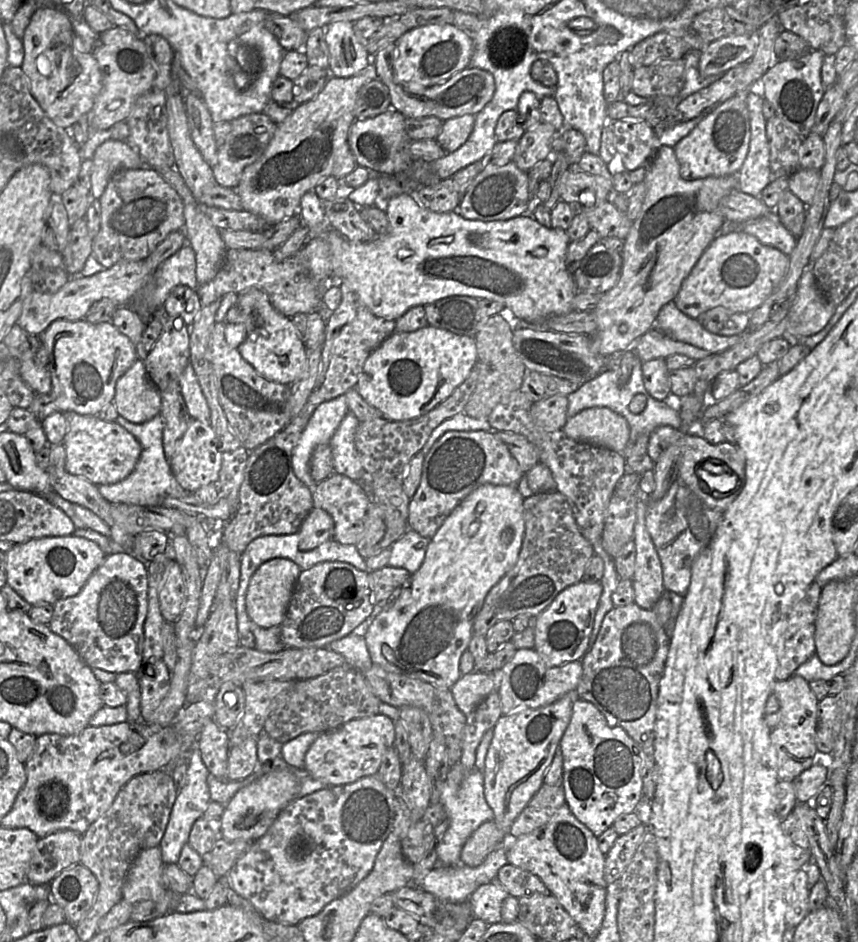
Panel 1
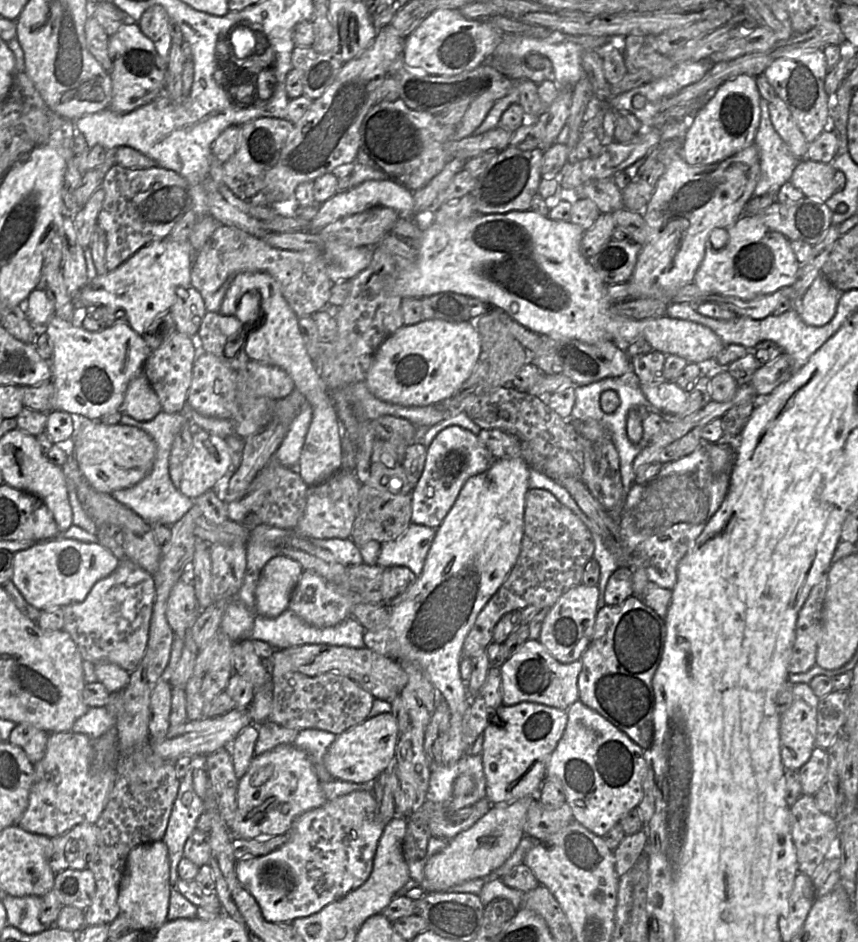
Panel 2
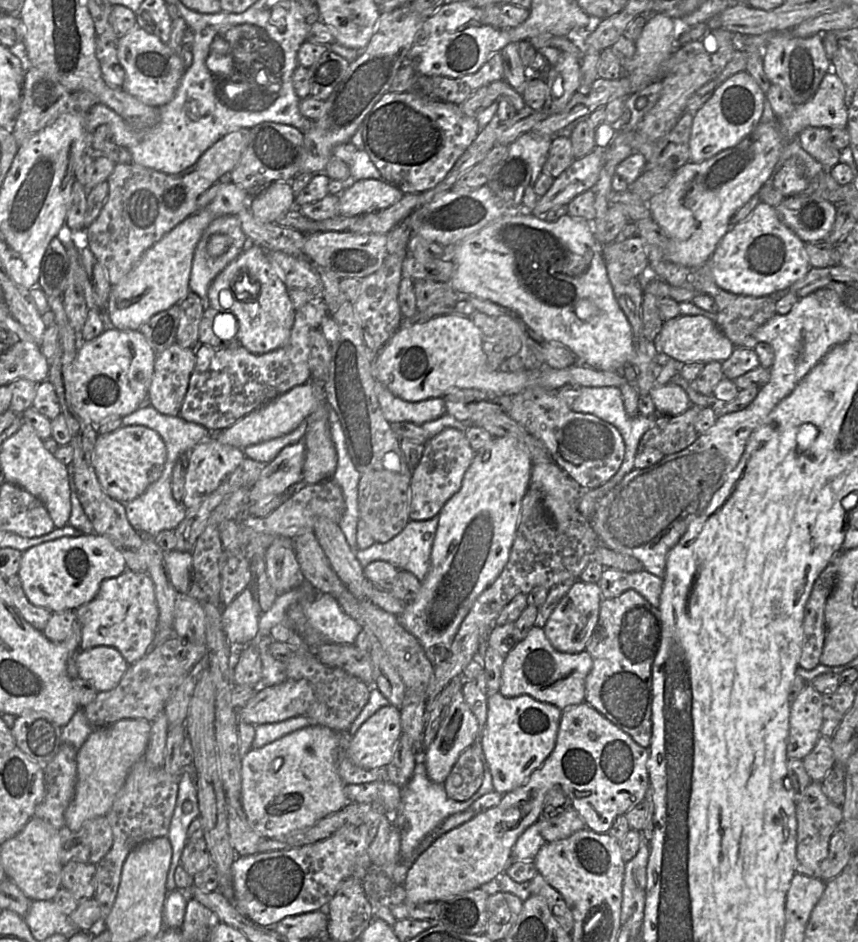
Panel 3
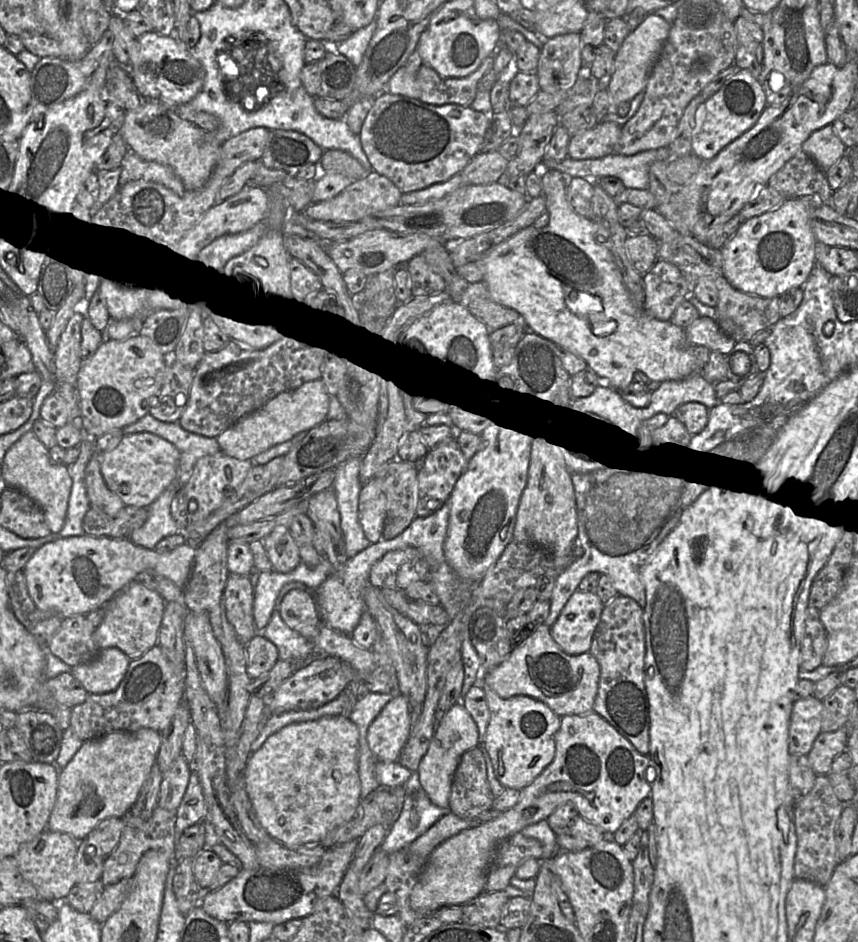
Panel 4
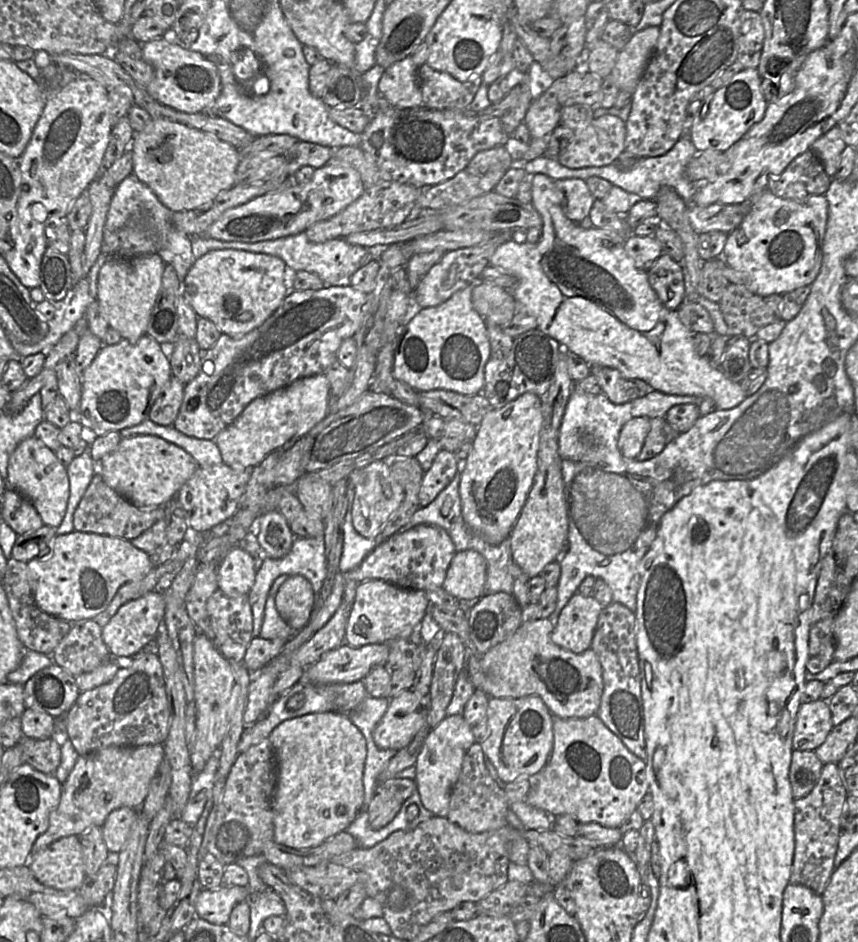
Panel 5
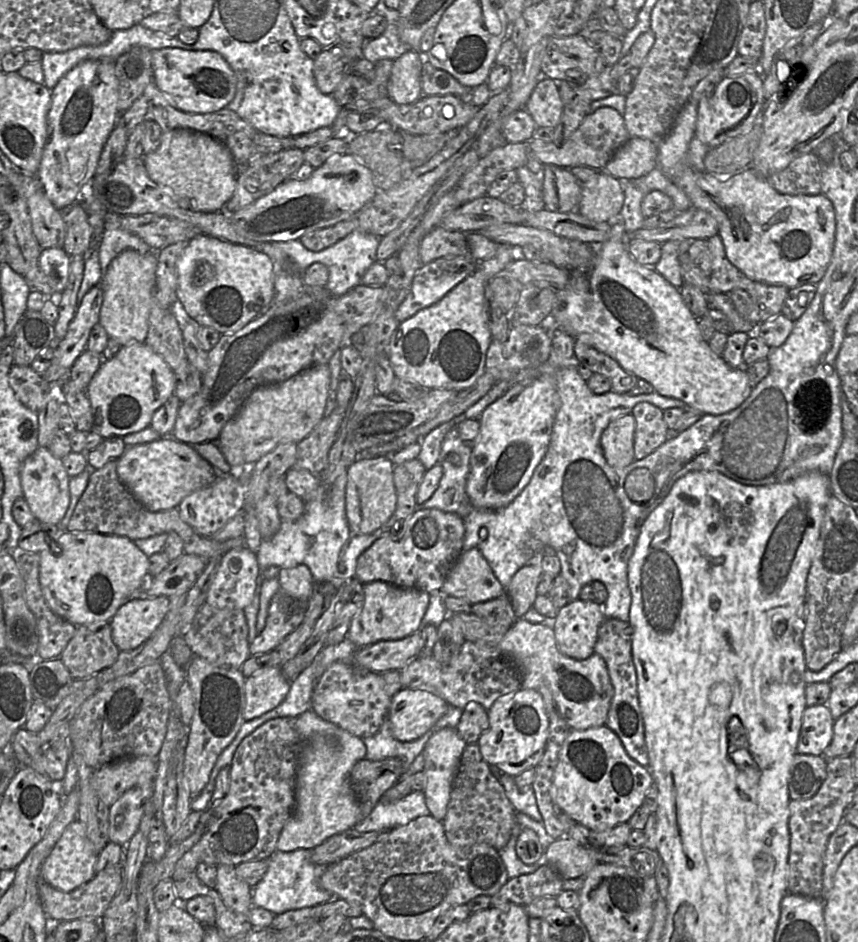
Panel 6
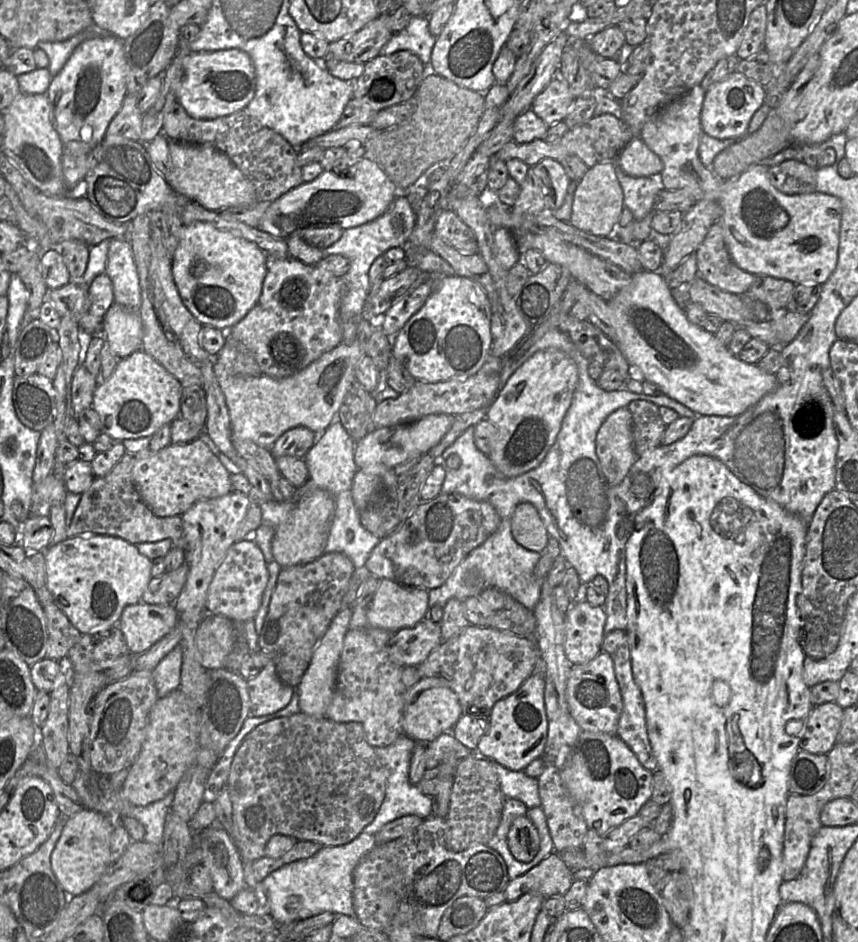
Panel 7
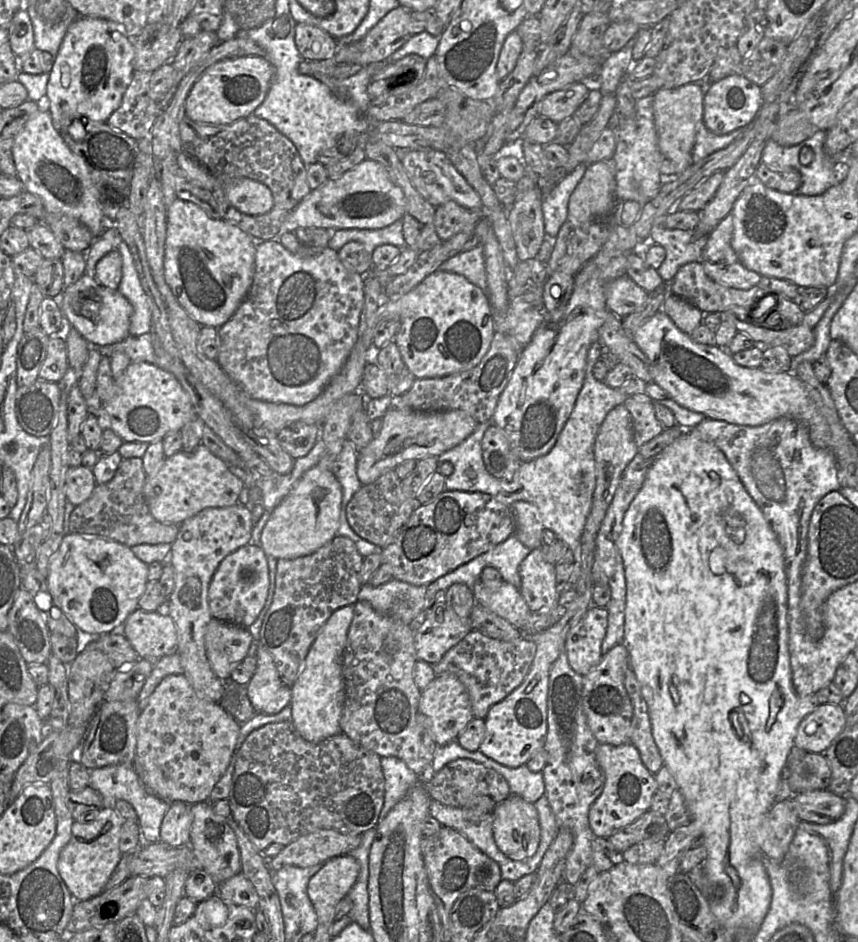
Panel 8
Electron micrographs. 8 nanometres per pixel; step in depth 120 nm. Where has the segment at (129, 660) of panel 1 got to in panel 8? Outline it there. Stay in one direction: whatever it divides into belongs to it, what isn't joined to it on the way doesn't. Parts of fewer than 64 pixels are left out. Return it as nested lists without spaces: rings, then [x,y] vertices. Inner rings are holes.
[[[136,608],[124,622],[124,636],[141,659],[157,661],[177,652],[175,624],[161,608],[155,612]]]

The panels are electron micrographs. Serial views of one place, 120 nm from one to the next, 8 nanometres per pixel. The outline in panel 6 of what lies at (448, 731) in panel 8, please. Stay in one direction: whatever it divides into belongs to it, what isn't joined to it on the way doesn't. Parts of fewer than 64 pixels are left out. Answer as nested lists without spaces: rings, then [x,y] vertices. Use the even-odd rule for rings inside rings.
[[[402,688],[390,704],[388,721],[392,735],[401,742],[412,742],[434,728],[445,714],[448,703],[419,688]]]

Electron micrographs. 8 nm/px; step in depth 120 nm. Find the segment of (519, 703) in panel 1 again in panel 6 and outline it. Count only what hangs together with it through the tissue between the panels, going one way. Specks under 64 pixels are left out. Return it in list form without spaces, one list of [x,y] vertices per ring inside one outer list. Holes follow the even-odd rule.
[[[524,618],[516,620],[500,641],[499,648],[520,669],[521,688],[537,690],[540,685],[549,688],[560,715],[571,729],[605,725],[614,690],[606,663],[596,652],[585,660],[567,657],[558,648],[553,628]]]

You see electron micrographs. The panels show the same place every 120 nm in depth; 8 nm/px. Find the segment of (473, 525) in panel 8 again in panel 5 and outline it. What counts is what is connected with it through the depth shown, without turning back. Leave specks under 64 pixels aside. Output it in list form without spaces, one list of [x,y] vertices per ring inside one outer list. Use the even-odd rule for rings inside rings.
[[[421,524],[380,540],[360,565],[353,570],[352,578],[358,583],[378,579],[404,589],[426,591],[442,587],[455,554],[454,543],[442,527]]]

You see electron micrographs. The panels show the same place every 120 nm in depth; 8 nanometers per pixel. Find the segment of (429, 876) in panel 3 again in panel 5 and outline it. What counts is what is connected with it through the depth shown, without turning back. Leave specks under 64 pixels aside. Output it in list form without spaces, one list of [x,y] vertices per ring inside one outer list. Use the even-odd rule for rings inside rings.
[[[597,715],[586,718],[556,718],[553,723],[553,749],[544,768],[532,776],[525,801],[551,816],[571,815],[581,824],[598,823],[618,828],[638,807],[649,790],[646,761],[631,753]]]

